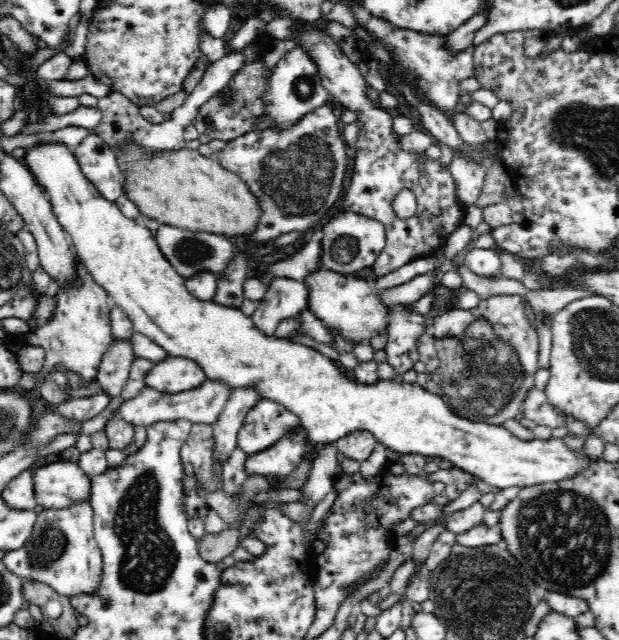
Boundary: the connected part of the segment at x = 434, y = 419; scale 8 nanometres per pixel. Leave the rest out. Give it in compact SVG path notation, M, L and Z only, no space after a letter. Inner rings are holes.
M52 140L37 142L25 148L21 160L45 189L51 210L69 236L80 262L91 273L93 281L107 291L112 304L119 306L127 314L134 326L134 332L149 337L170 356L194 360L204 370L206 378L219 380L232 388L252 386L263 399L268 398L285 406L300 418L306 429L310 448L313 449L311 453L316 450L317 445L336 442L355 430L368 430L378 442L385 444L387 450L396 450L401 455L438 456L501 490L573 480L587 472L599 460L590 459L584 454L583 446L581 450L572 450L561 436L552 436L549 440L523 440L503 425L465 418L451 412L441 396L417 383L408 384L391 379L378 380L371 384L353 381L338 363L318 351L300 343L261 333L255 327L253 319L240 309L223 306L212 300L201 301L191 295L185 287L186 280L163 257L153 232L140 221L127 218L114 202L103 198L98 188L83 174L70 145Z

